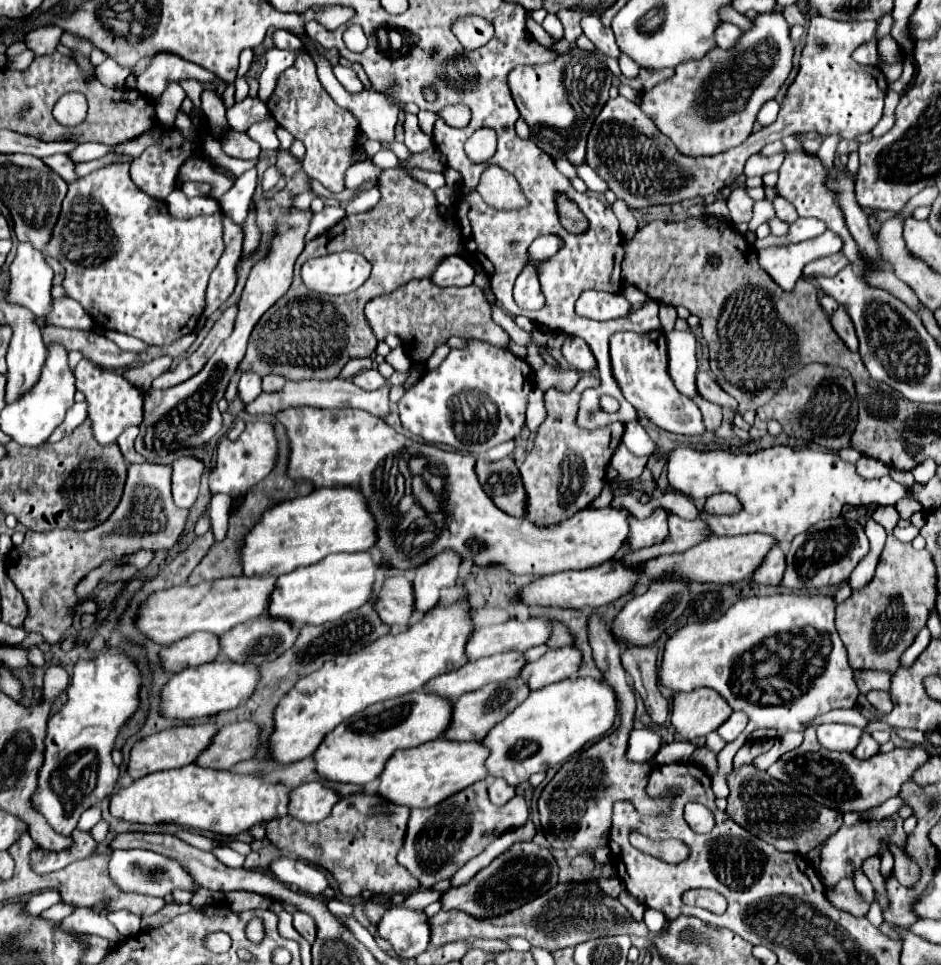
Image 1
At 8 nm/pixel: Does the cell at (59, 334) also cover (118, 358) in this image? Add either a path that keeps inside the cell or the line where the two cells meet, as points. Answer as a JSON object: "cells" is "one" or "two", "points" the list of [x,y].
{"cells":"one","points":[[113,358]]}

